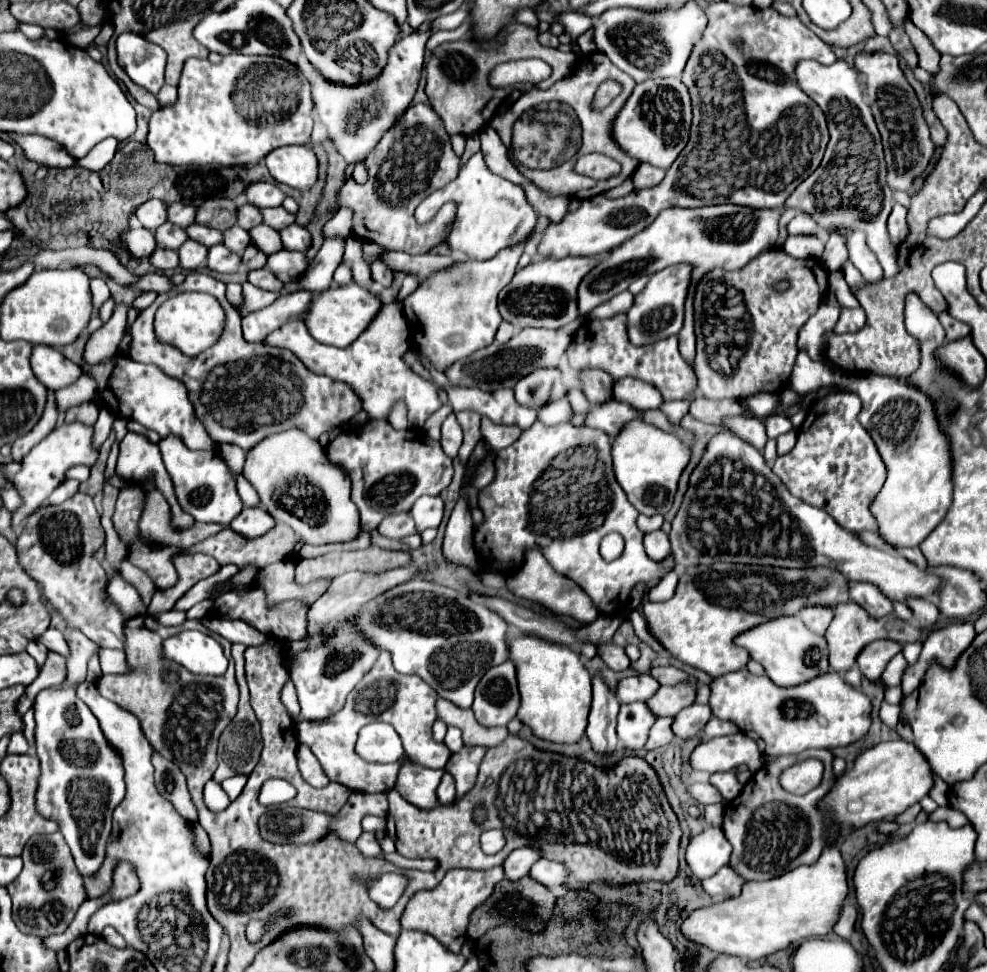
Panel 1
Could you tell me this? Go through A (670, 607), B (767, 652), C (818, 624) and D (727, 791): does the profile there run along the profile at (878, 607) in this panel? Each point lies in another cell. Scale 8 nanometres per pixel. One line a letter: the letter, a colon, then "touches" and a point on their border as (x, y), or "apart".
A: touches (848, 590)
B: apart
C: apart
D: apart

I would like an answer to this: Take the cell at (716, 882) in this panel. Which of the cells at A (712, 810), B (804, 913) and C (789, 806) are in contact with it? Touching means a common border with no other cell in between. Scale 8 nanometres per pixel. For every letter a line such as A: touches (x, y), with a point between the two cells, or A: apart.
A: apart
B: touches (735, 896)
C: touches (737, 872)

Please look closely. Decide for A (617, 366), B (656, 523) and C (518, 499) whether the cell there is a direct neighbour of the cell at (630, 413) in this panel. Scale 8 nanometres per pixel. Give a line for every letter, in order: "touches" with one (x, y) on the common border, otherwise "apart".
A: apart
B: apart
C: touches (598, 429)

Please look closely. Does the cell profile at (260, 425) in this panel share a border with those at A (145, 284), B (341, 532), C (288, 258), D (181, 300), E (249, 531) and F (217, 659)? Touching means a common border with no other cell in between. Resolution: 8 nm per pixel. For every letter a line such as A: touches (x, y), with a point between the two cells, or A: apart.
A: touches (168, 291)
B: touches (284, 431)
C: apart
D: touches (178, 347)
E: apart
F: apart

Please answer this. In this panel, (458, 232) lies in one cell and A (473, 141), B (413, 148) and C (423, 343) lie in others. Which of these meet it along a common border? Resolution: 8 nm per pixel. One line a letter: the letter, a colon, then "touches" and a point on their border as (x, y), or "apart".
A: touches (470, 157)
B: touches (455, 216)
C: touches (495, 254)

